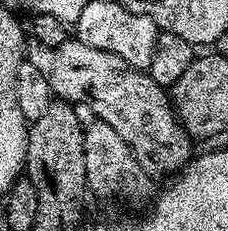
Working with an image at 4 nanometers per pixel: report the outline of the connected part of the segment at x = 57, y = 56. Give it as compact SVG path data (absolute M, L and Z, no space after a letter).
M67 39L56 46L31 40L24 55L26 61L47 78L53 96L80 107L84 105L96 114L99 122L111 125L120 139L133 149L137 163L148 177L177 174L190 161L194 151L191 137L182 129L169 92L153 81L149 72L77 39Z

